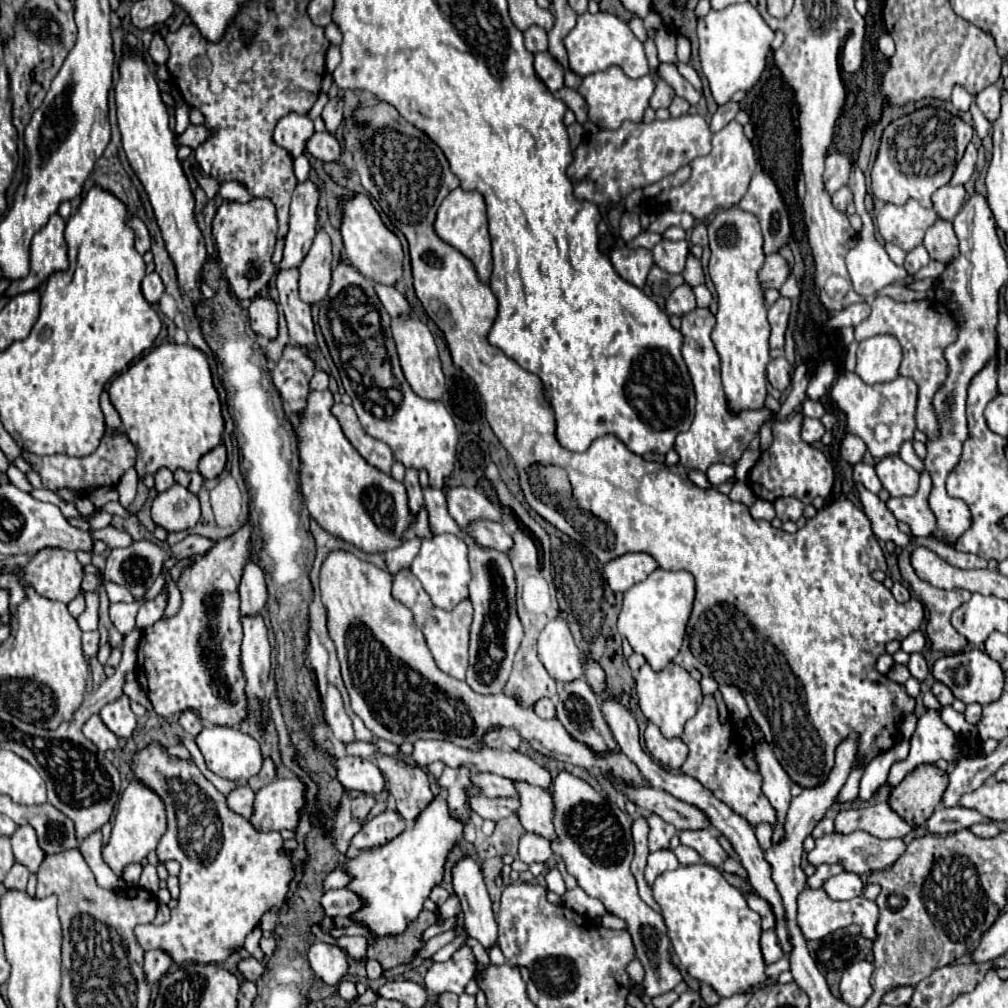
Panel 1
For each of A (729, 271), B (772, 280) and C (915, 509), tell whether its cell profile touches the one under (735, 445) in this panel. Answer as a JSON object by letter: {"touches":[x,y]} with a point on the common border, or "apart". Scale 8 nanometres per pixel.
{"A":{"touches":[720,374]},"B":"apart","C":"apart"}

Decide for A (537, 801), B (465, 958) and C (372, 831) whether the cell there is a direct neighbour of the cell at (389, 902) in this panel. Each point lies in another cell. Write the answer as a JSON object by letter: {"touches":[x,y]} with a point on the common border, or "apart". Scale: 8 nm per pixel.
{"A":"apart","B":"apart","C":{"touches":[385,842]}}

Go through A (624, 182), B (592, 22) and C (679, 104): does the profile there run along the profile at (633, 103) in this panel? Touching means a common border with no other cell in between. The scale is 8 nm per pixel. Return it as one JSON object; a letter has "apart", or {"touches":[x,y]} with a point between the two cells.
{"A":{"touches":[621,125]},"B":{"touches":[620,69]},"C":"apart"}

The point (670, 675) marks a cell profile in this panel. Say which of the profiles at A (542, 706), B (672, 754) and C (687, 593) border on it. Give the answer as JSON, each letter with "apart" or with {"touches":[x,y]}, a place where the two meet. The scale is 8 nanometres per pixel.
{"A":"apart","B":{"touches":[661,731]},"C":{"touches":[658,670]}}

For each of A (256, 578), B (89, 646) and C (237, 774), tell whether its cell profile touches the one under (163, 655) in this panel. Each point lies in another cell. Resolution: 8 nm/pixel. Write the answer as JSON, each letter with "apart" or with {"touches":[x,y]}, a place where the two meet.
{"A":{"touches":[238,587]},"B":"apart","C":{"touches":[219,724]}}

